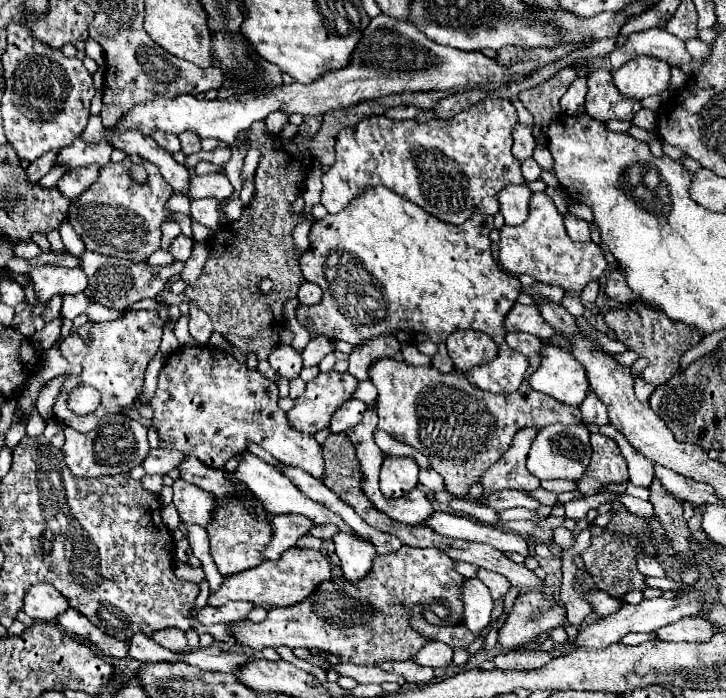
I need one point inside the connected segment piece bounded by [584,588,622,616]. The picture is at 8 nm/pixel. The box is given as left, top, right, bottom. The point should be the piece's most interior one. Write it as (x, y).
(603, 604)

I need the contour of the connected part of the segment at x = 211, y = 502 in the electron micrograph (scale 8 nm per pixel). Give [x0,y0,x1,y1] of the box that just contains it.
[172,478,216,526]

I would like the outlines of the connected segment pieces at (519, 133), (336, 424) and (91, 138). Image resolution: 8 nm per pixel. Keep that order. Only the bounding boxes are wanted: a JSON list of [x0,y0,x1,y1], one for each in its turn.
[[512,124,536,162],[330,398,366,432],[82,115,105,142]]

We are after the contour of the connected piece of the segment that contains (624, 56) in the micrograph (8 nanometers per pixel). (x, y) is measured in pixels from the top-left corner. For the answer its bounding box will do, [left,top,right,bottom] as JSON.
[570,28,692,76]

